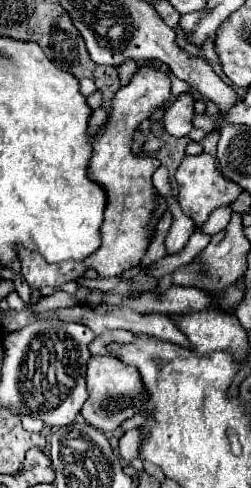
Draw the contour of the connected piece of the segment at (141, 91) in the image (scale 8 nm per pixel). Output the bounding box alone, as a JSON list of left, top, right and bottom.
[18,67,171,289]

